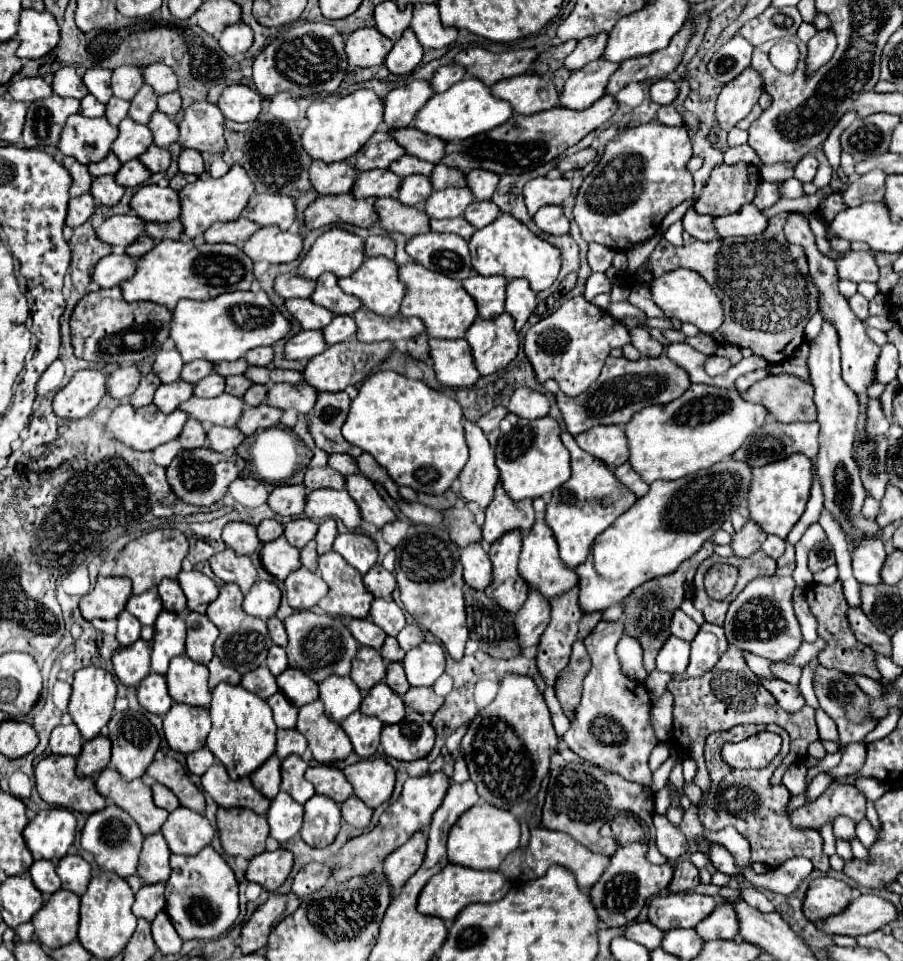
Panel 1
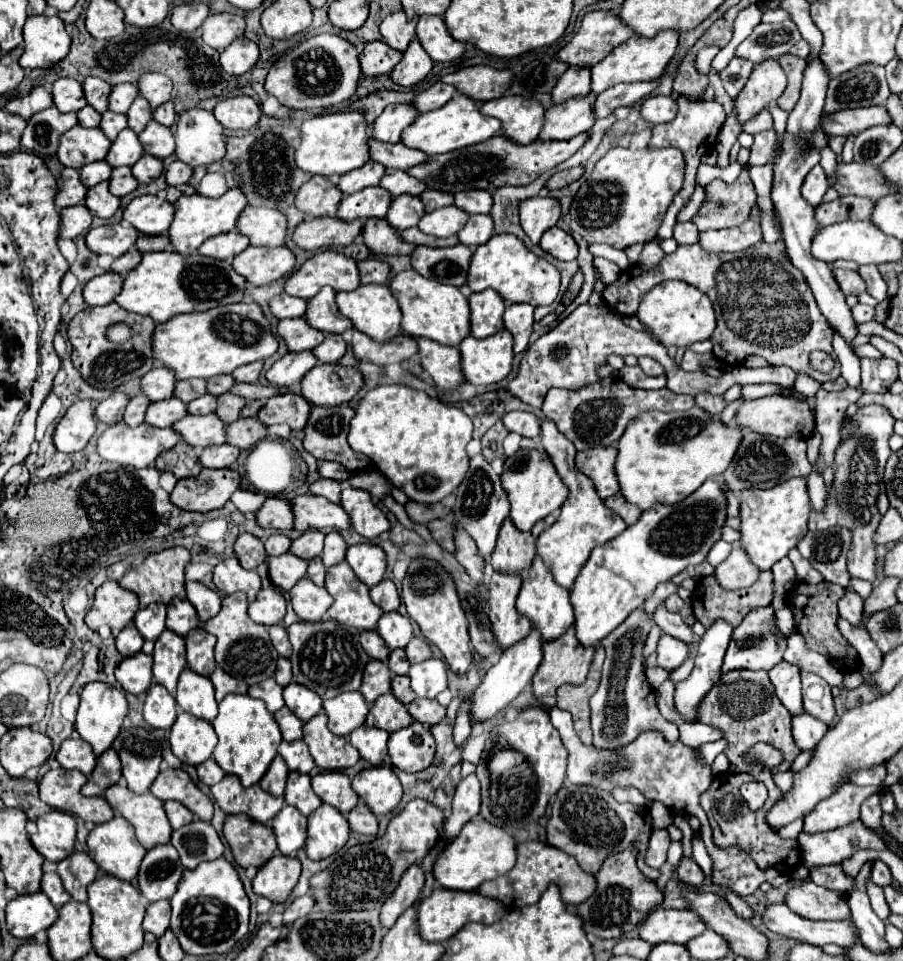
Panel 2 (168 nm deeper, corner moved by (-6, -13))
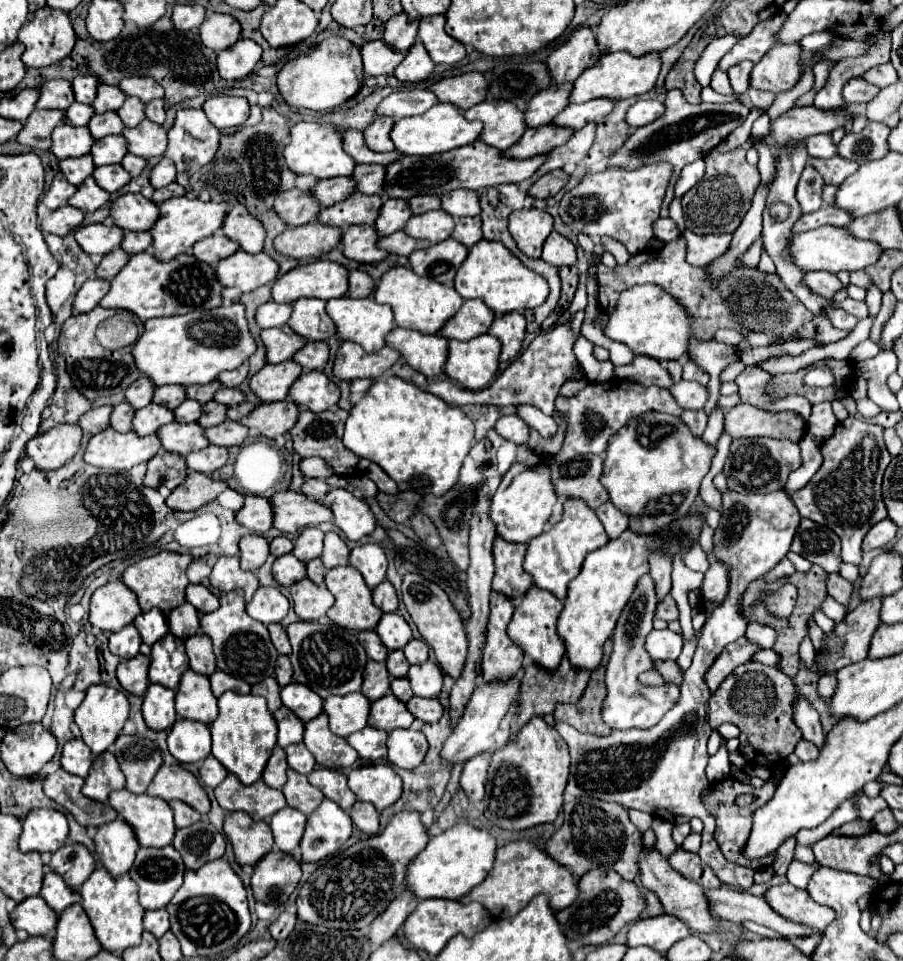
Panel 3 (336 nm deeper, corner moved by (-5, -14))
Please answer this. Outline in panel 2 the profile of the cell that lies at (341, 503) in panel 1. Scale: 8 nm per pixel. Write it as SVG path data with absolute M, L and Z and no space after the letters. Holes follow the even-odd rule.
M300 495L292 503L294 509L294 527L298 531L308 529L350 529L350 519L342 505L330 503L326 497L316 495Z

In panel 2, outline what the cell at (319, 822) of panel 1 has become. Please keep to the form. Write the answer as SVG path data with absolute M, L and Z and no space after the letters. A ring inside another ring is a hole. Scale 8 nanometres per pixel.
M324 803L308 817L306 855L314 861L326 859L346 845L348 835L350 827L346 817L338 809Z

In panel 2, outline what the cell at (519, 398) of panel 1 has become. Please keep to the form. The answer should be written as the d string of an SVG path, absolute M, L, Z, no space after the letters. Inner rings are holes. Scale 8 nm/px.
M510 411L510 413L506 413L506 415L502 417L502 421L504 421L504 425L506 425L508 431L518 433L518 435L522 435L522 437L532 437L532 439L534 439L534 437L540 435L542 423L540 423L540 419L538 419L534 413L530 413L530 411Z

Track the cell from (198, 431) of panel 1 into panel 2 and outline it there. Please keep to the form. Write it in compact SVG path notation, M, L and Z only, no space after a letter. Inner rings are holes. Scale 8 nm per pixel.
M180 441L170 451L164 451L156 459L156 467L160 471L172 471L178 479L184 479L184 477L190 477L190 475L198 475L202 471L198 453L186 441Z

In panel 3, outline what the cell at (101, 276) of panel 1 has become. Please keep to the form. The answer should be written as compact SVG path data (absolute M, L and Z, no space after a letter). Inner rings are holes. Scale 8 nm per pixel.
M99 278L85 280L85 284L79 288L79 292L73 300L73 308L81 314L91 312L107 292L109 292L109 282L107 280L99 280Z

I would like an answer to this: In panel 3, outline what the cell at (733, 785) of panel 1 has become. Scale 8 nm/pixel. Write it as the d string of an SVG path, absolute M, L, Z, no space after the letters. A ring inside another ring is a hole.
M731 776L725 778L725 780L721 780L721 782L715 782L715 784L711 786L711 792L703 798L703 802L705 802L707 810L709 810L709 812L715 816L715 820L717 820L715 840L717 840L717 844L719 844L719 848L723 850L723 854L725 854L727 860L731 860L731 862L735 862L735 864L741 864L741 866L747 866L747 868L753 868L753 870L771 866L771 862L773 862L775 856L767 856L767 858L763 858L763 860L749 862L749 860L745 860L745 858L741 856L741 848L745 846L745 840L747 840L749 834L751 834L753 812L755 812L757 808L761 808L761 806L773 796L773 792L775 792L775 786L773 786L773 784L767 784L767 786L763 786L763 788L753 788L753 786L745 786L745 788L743 788L743 784L737 784L737 780L731 778ZM745 792L757 794L757 796L755 796L755 802L753 802L753 804L741 808L741 806L735 804L735 800L737 800L739 794L745 794Z

